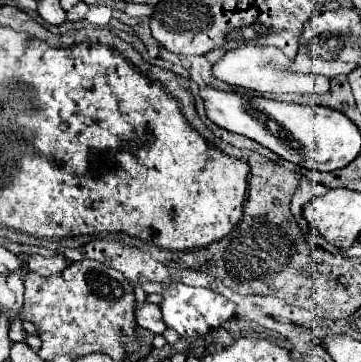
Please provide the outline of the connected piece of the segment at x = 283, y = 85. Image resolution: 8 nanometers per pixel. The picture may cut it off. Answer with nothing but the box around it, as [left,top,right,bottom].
[214,45,330,93]

